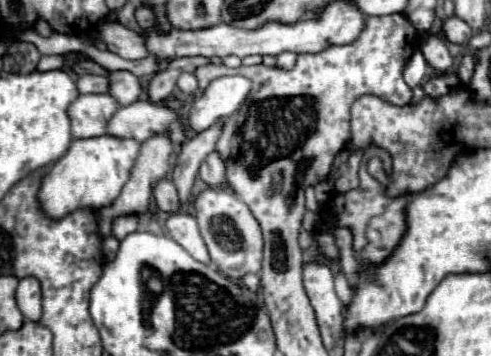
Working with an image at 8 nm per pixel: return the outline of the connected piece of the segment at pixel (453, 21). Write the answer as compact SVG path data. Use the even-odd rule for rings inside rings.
M451 17L445 21L443 25L443 33L445 33L445 39L451 41L451 43L467 43L469 37L473 37L473 29L459 17Z

